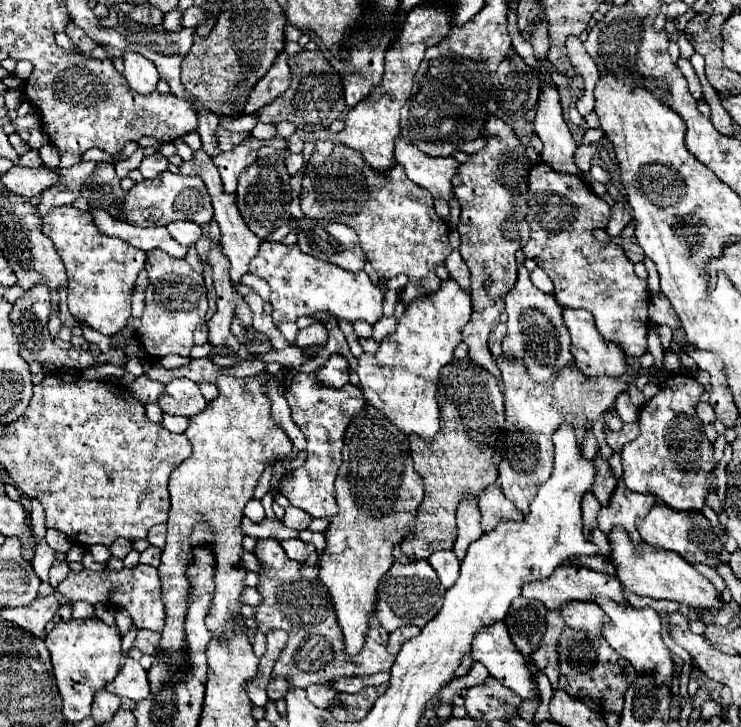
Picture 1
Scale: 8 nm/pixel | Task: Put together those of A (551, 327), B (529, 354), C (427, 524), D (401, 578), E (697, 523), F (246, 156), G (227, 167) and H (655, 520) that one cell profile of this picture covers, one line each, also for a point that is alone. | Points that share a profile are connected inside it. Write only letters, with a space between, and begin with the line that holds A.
A B
C
D
E H
F G

